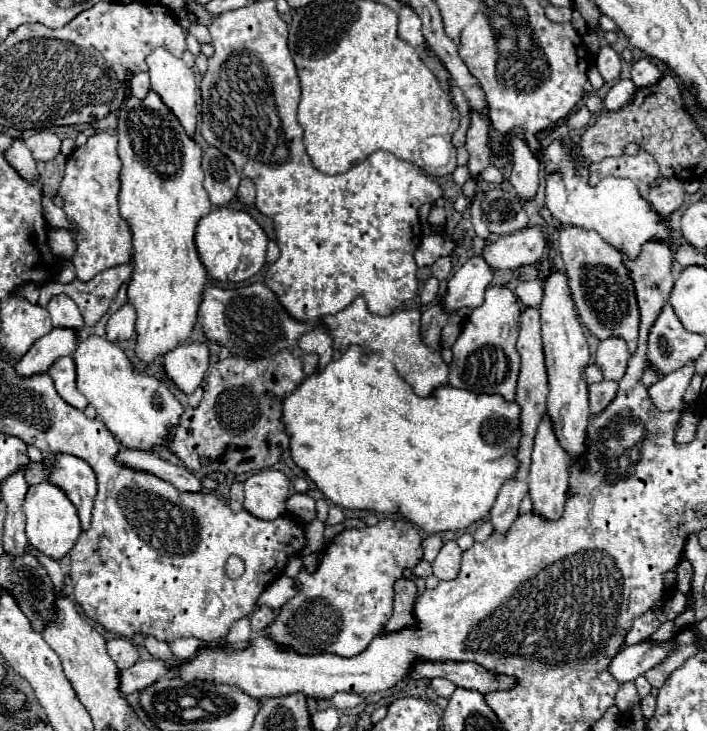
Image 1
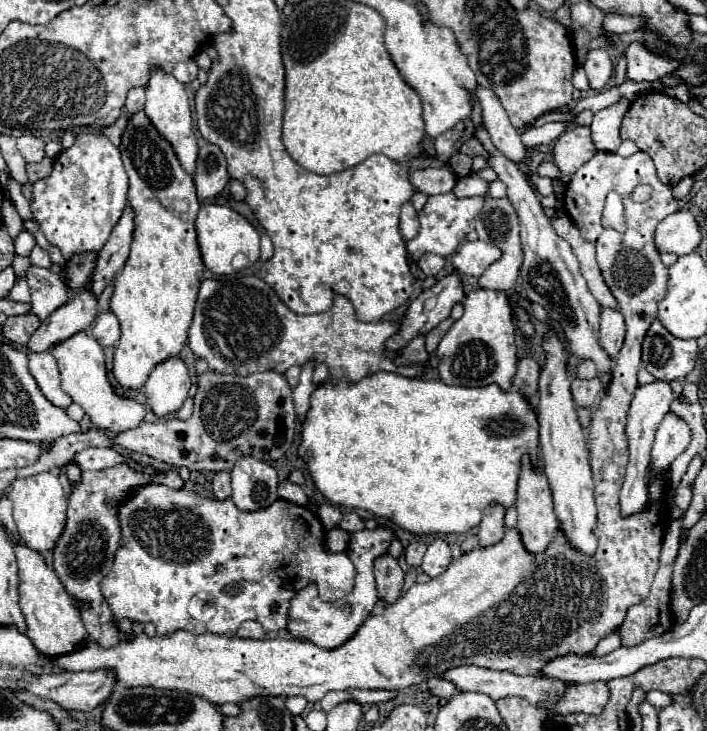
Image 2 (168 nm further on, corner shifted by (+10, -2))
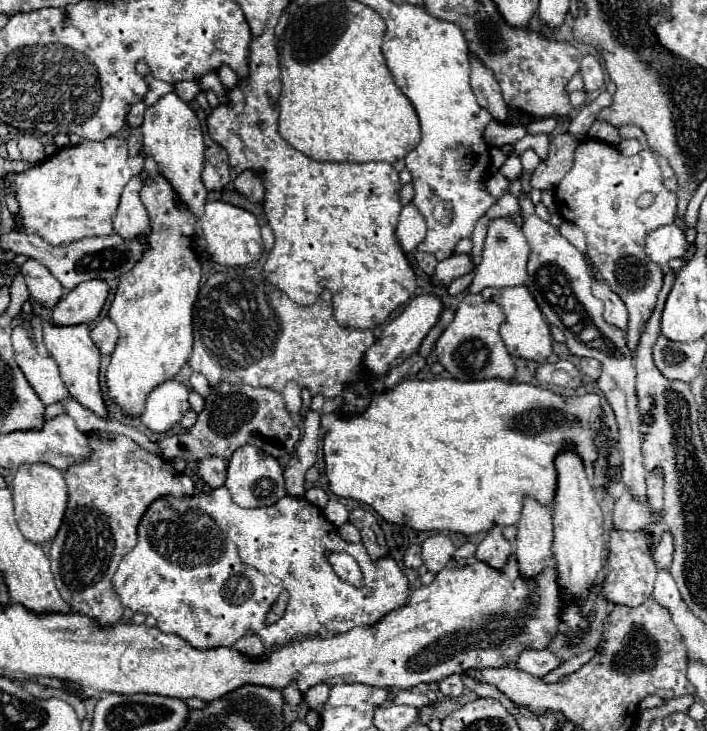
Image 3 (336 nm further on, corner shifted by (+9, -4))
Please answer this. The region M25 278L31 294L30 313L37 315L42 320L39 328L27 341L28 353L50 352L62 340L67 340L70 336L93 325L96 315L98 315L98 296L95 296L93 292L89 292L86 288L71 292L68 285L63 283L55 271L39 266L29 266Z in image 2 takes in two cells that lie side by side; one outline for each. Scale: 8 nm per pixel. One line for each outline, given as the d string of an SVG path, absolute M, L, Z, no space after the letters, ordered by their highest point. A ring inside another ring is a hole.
M31 265L25 278L31 294L30 313L37 315L40 320L45 320L57 308L69 302L71 291L68 285L52 269Z
M89 290L71 292L70 300L41 321L27 341L28 353L50 352L62 340L86 330L98 315L98 296Z

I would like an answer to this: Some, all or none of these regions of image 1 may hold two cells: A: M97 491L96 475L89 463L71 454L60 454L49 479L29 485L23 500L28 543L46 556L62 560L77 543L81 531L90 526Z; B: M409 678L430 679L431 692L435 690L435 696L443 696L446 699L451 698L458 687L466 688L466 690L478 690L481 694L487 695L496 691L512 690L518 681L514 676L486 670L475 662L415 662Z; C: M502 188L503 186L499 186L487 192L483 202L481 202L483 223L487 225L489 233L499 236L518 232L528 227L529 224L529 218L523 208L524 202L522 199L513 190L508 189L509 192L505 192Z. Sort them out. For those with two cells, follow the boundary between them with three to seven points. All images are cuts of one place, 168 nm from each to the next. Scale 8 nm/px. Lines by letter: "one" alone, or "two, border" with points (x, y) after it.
A: two, border (47, 480), (54, 483), (72, 503), (76, 509), (82, 529)
B: two, border (430, 679), (437, 676), (446, 677), (458, 686)
C: one

